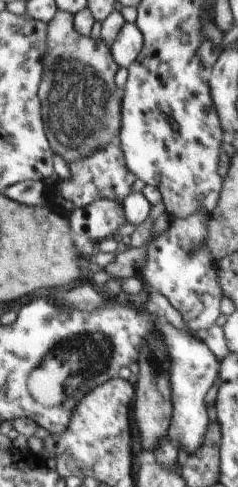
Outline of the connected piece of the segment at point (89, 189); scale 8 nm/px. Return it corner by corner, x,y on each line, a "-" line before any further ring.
119,142
109,144
94,154
80,158
80,160
69,165
71,178
69,180
58,180
58,184
47,195
48,203
52,201
55,190
59,192
59,196
65,202
71,204
71,210
88,206
91,202
100,199
122,202
130,193
133,193
131,185
137,178
129,172
125,165

